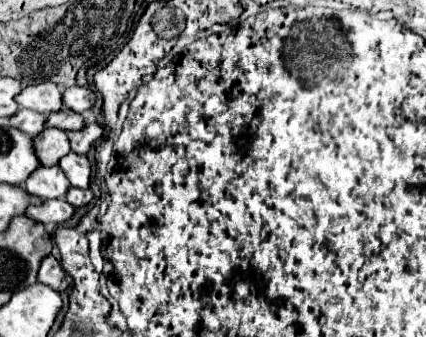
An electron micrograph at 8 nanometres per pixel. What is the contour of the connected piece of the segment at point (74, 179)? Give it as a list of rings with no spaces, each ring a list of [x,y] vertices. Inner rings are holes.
[[[70,152],[68,156],[64,156],[60,160],[58,166],[64,170],[66,178],[70,180],[70,184],[74,188],[88,188],[90,186],[92,170],[90,170],[90,160],[86,156],[78,156],[78,154]]]

